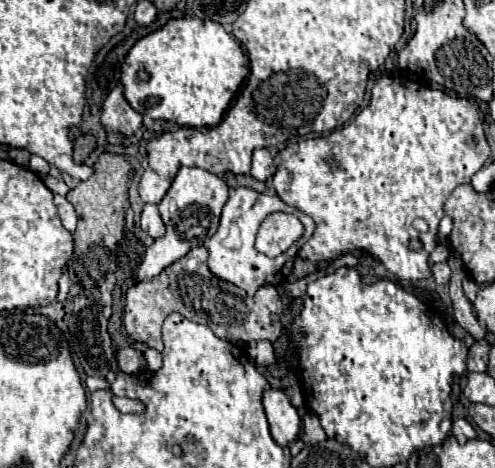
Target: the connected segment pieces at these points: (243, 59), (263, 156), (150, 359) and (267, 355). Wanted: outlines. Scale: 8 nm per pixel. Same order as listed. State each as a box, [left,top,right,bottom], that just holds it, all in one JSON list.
[[121,16,249,128],[251,148,275,180],[145,348,163,372],[249,342,275,366]]

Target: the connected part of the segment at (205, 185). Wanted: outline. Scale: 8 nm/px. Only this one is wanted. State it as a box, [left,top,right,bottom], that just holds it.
[136,168,229,281]

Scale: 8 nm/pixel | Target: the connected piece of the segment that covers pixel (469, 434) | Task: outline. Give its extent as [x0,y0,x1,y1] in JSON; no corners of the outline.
[453,418,477,444]

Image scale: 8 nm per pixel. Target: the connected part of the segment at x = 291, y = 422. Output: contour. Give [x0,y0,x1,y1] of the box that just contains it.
[263,388,301,446]

